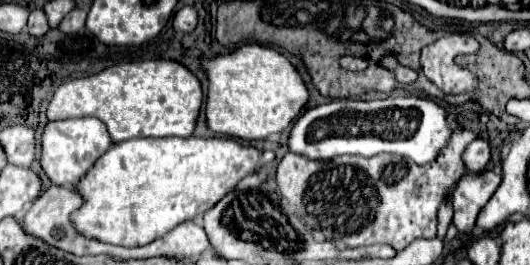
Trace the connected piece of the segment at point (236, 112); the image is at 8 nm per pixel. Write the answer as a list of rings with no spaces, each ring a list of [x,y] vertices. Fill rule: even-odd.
[[[244,45],[234,53],[204,63],[208,73],[206,121],[214,133],[236,139],[264,139],[282,133],[308,103],[308,87],[294,65],[276,49]]]

